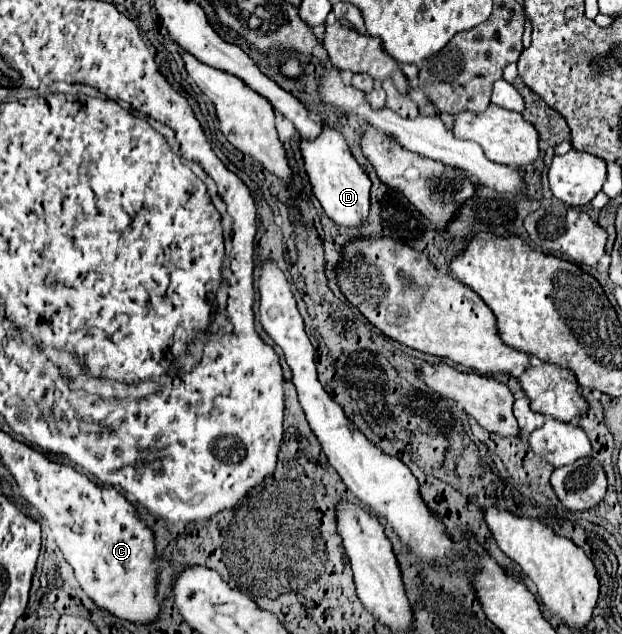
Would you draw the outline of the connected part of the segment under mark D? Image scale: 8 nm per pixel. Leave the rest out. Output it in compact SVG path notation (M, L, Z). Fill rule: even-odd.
M324 128L316 140L312 142L302 140L302 156L304 156L304 170L312 184L312 192L322 204L328 218L338 226L358 230L370 214L372 182L364 172L364 168L356 162L352 152L348 150L342 134L332 128Z

